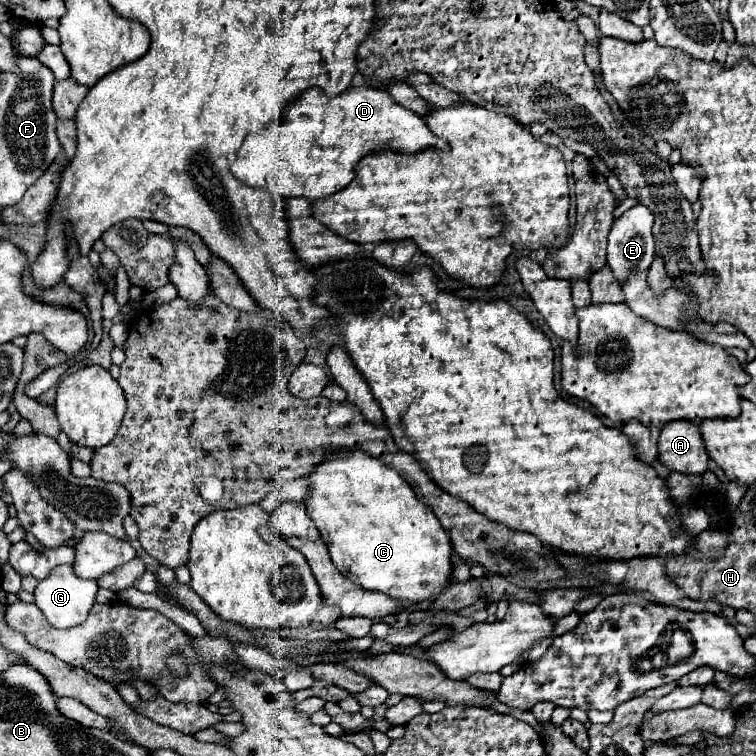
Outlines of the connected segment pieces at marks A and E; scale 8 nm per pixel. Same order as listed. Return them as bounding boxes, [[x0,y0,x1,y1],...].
[[659,420,707,474],[607,204,655,286]]

